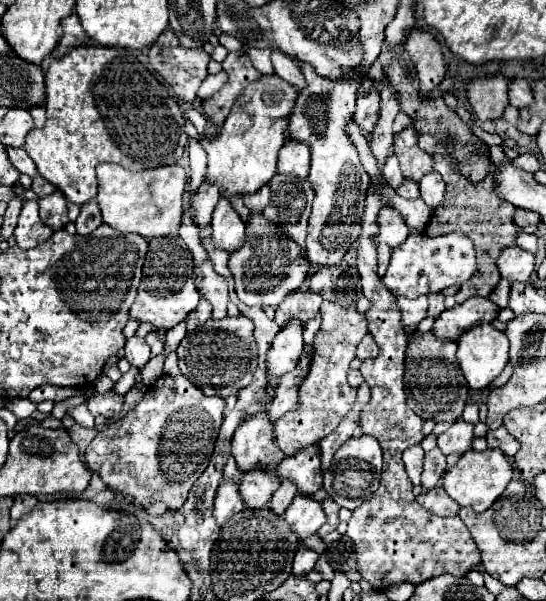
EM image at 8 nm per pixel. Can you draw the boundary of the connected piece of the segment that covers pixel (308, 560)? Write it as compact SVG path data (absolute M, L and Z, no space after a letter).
M298 549L294 563L292 563L292 575L294 577L306 577L314 569L316 559L318 559L318 553L314 553L310 549Z

